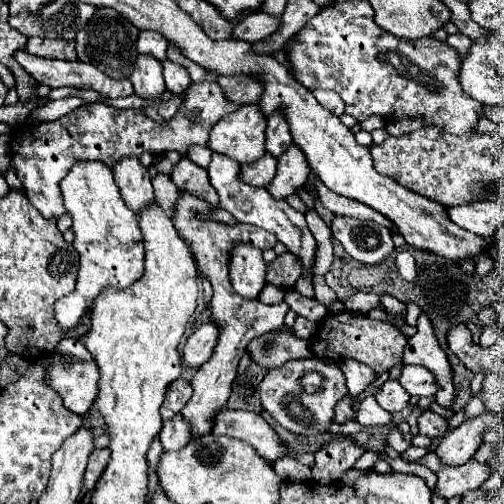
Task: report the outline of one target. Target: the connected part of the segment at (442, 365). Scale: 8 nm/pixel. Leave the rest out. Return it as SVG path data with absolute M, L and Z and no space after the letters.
M421 312L421 316L417 318L417 334L407 338L403 350L403 364L421 364L427 370L431 370L439 386L439 392L435 394L435 402L445 410L453 410L453 400L455 400L455 388L451 384L453 370L447 360L447 354L441 350L433 334L431 322L425 316L425 312Z

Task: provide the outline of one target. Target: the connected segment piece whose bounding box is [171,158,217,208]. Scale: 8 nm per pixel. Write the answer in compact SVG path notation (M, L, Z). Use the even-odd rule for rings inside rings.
M181 158L177 162L177 166L171 170L171 180L175 182L175 186L185 192L189 190L193 196L207 200L213 208L217 206L217 192L211 188L209 184L209 176L207 170L199 168L197 164L193 164L189 158Z

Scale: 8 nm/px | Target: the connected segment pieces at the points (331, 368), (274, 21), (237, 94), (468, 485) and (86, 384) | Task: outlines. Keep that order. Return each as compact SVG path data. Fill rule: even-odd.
M307 358L307 360L289 360L281 368L273 368L267 372L263 382L259 384L261 404L263 408L289 432L317 438L329 434L329 426L333 424L335 404L347 396L345 376L335 362Z
M257 12L257 14L251 14L251 16L243 18L233 28L233 38L249 42L249 44L255 44L255 42L267 38L269 34L273 34L279 26L281 26L279 18L273 18L273 16L267 16L263 12Z
M219 76L217 84L225 92L225 98L235 104L255 104L261 96L261 82L251 76Z
M433 452L425 454L417 462L431 468L433 472L437 472L437 478L439 478L437 492L447 500L453 496L461 496L467 490L479 488L491 474L491 468L487 464L477 462L477 460L471 460L463 466L457 466L457 468L449 468L445 464L441 464L441 460L437 460L437 456Z
M65 338L61 340L59 346L63 346L63 350L57 350L53 356L53 362L49 368L49 384L61 394L65 406L71 412L83 416L93 406L95 396L97 396L97 380L99 380L97 364L93 356L87 352L87 348L75 338Z

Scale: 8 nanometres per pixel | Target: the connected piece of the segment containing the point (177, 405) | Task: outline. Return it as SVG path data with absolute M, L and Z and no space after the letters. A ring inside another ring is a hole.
M179 378L179 380L175 380L175 382L169 384L163 406L169 408L169 410L173 410L173 412L179 412L187 404L187 400L191 398L191 392L193 392L191 384L187 380Z

